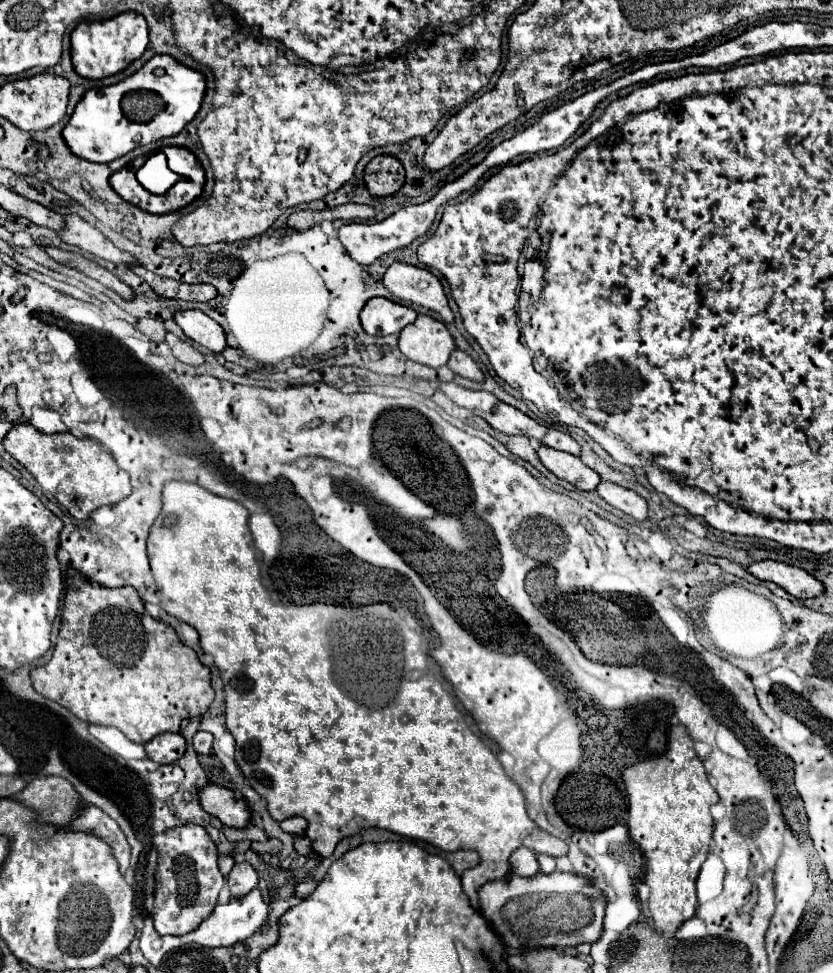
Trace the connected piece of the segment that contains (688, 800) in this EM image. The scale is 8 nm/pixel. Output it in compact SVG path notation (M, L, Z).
M680 724L680 726L674 726L674 728L678 728L678 734L676 734L676 730L670 732L670 736L668 736L668 748L666 748L664 754L660 754L660 756L656 756L656 758L650 758L650 760L642 760L642 762L638 762L638 764L634 764L634 766L630 766L630 768L626 768L626 770L622 772L622 780L624 780L626 794L628 794L628 828L630 828L630 838L632 838L632 840L642 848L642 852L644 852L644 858L646 858L644 882L650 886L650 900L648 900L648 906L650 906L650 912L652 912L652 918L654 918L654 926L656 926L658 930L662 930L662 932L676 932L676 930L680 928L682 922L686 922L688 918L692 918L692 916L696 914L696 904L698 904L698 900L696 900L696 878L698 878L698 872L700 872L702 862L704 862L706 856L708 856L708 842L710 842L710 838L712 838L712 826L714 826L714 820L712 820L712 816L710 816L710 806L714 806L714 804L718 802L718 794L716 794L716 790L710 786L708 776L706 776L706 770L704 770L704 766L700 766L700 760L698 760L698 756L696 756L696 752L694 752L694 742L692 742L692 738L688 736L688 732L686 732L686 728L684 728L682 724Z

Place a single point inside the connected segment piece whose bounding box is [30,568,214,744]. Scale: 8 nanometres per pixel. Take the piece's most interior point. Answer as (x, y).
(113, 665)

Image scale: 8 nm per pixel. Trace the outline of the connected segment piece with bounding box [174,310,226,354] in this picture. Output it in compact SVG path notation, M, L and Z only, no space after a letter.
M184 310L184 312L176 312L174 314L174 322L184 330L184 334L202 344L204 348L220 354L226 346L226 334L224 328L214 322L210 316L206 316L200 310Z

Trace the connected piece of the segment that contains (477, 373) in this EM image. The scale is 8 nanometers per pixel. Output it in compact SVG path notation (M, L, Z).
M458 348L450 354L448 366L450 366L456 374L460 374L460 376L464 376L464 378L478 380L478 382L484 380L484 374L482 374L482 370L476 366L476 362L474 362L466 352L462 352L462 350L458 350Z

